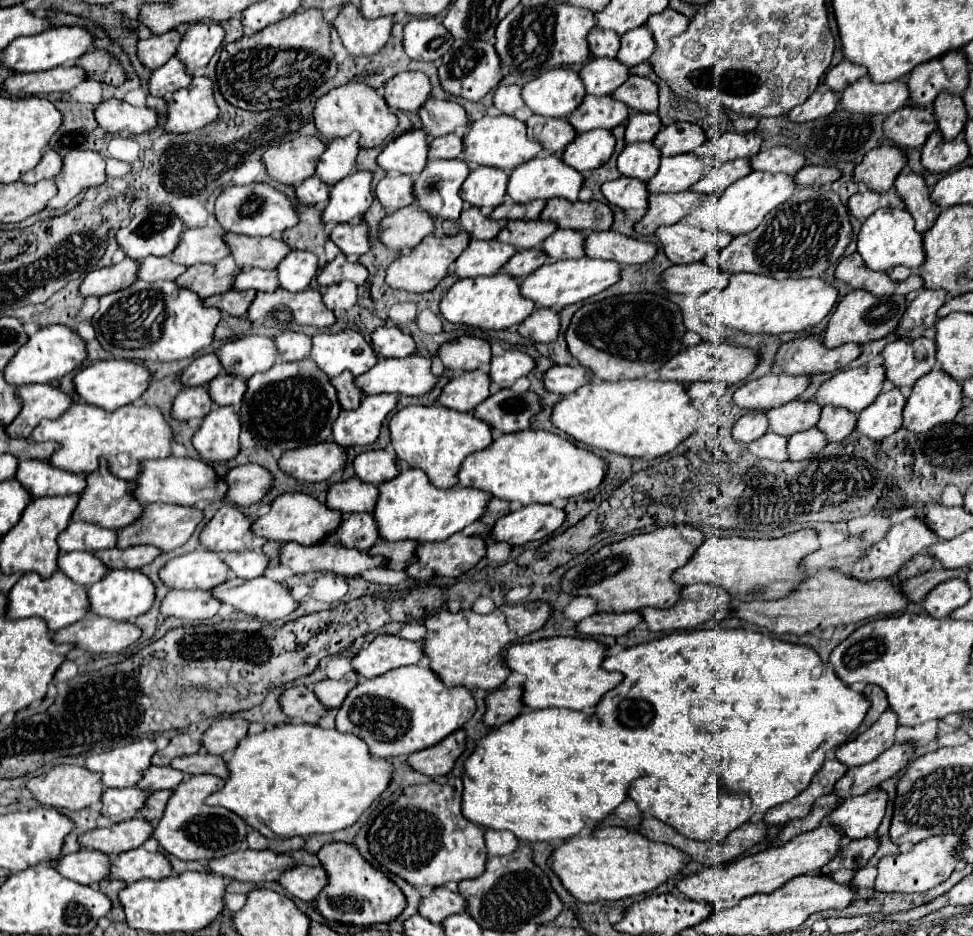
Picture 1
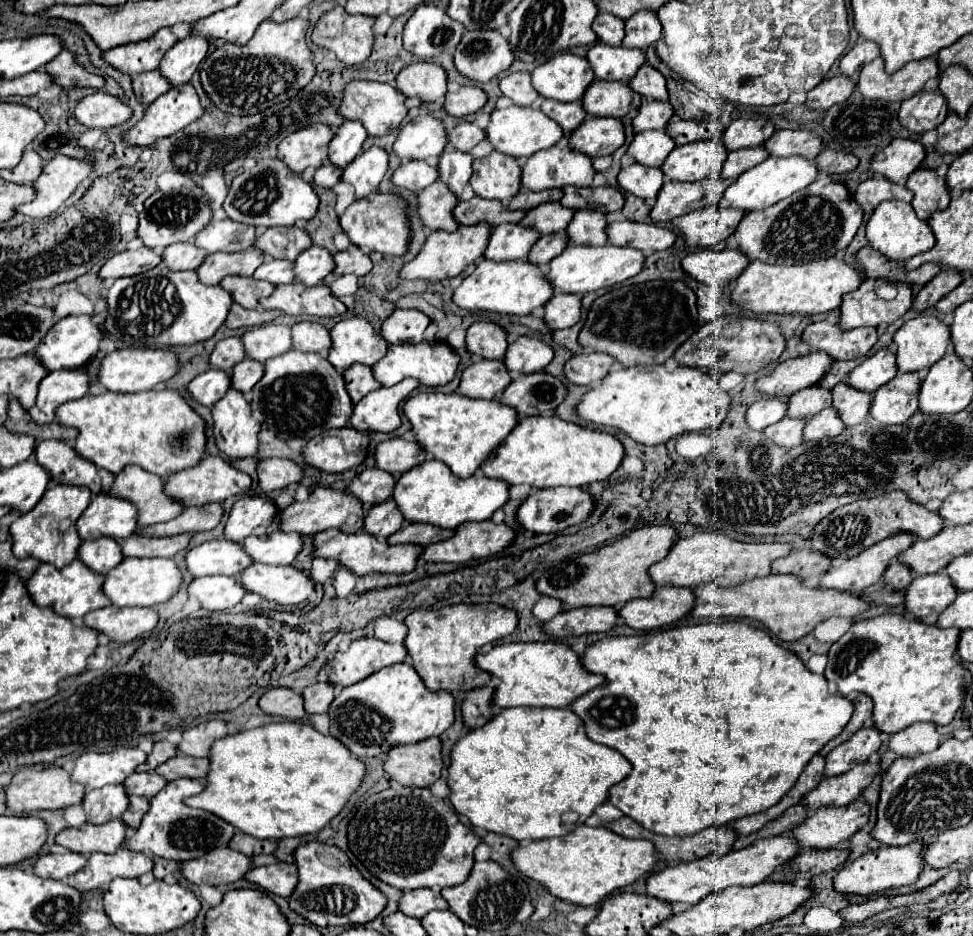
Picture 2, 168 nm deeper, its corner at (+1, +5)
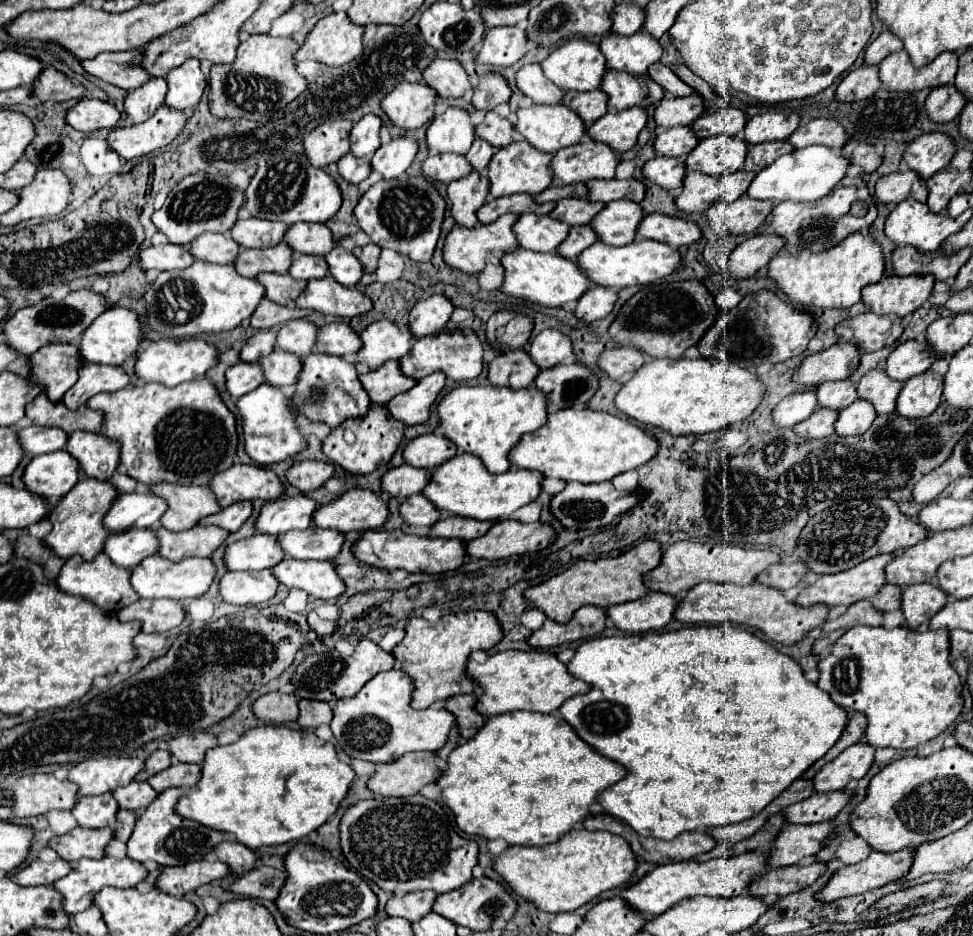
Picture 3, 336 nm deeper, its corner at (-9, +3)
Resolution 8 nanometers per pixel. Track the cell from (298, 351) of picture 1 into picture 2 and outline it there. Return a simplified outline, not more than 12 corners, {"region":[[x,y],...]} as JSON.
{"region":[[317,321],[293,325],[293,347],[325,355],[329,329]]}

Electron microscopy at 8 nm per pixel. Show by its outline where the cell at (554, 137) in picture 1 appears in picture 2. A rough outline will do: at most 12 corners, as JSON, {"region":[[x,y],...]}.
{"region":[[545,99],[541,111],[569,135],[585,119],[581,101]]}

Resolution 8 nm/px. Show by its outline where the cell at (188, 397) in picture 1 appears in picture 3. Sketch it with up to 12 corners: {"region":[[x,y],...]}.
{"region":[[257,363],[227,369],[233,399],[257,389],[265,377]]}

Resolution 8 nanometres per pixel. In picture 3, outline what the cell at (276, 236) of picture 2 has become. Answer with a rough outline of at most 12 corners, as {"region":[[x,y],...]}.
{"region":[[321,223],[287,227],[283,243],[305,255],[333,249]]}

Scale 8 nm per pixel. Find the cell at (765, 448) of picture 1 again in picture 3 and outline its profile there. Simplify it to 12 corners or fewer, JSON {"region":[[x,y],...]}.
{"region":[[817,409],[807,421],[791,427],[799,437],[833,435],[837,411]]}

